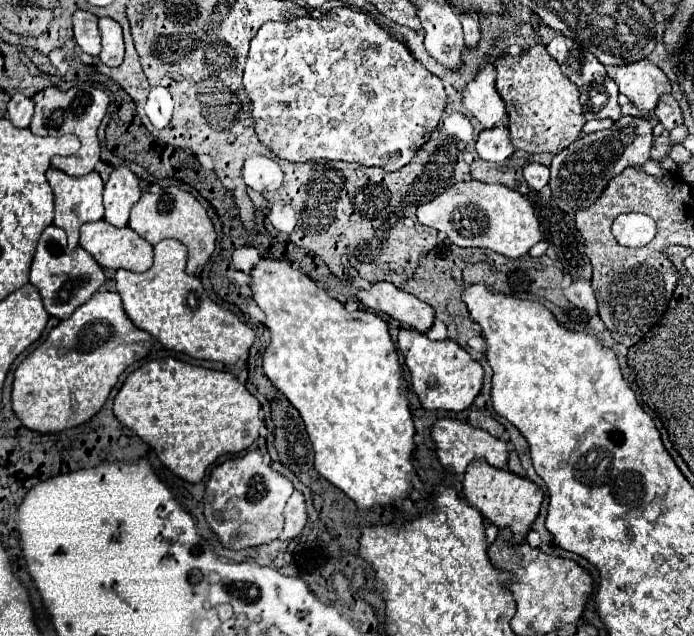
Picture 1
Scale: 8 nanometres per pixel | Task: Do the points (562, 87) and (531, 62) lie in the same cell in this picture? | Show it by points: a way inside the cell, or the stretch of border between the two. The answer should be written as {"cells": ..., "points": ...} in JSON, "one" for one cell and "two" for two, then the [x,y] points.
{"cells":"one","points":[[552,87]]}

